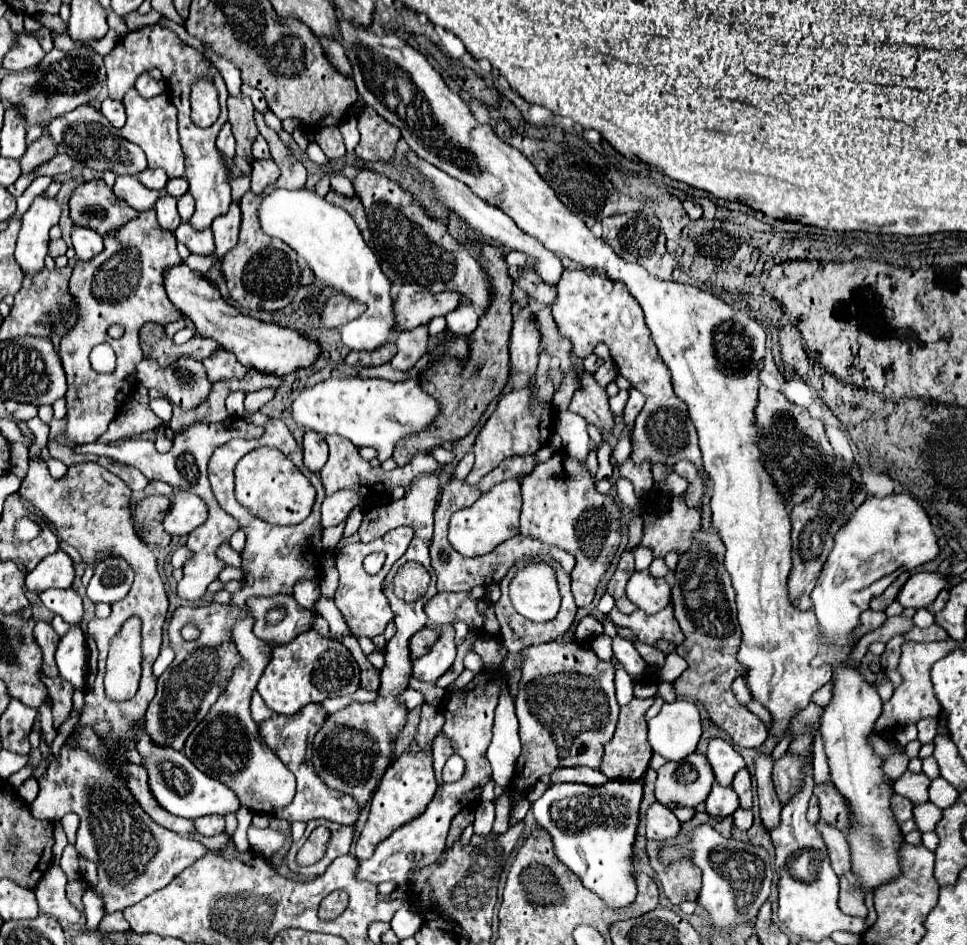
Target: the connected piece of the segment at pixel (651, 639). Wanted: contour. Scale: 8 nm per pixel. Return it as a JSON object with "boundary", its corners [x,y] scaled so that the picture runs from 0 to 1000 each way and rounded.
{"boundary":[[[690,640],[686,647],[677,651],[667,651],[665,647],[644,651],[638,642],[635,642],[630,653],[639,663],[653,666],[659,672],[659,678],[669,680],[669,683],[677,683],[684,676],[696,683],[704,683],[704,678],[708,676],[700,661],[700,655],[696,653],[694,640]]]}

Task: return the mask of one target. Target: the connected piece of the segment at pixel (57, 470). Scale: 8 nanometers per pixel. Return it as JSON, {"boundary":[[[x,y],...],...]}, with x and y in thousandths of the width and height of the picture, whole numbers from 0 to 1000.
{"boundary":[[[46,473],[42,476],[42,483],[47,486],[50,492],[51,501],[56,507],[62,507],[69,501],[70,494],[63,488],[54,485],[49,473]]]}

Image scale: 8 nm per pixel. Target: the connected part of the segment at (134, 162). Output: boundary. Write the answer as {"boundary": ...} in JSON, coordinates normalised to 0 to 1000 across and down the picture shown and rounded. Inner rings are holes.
{"boundary":[[[84,111],[78,117],[59,124],[49,134],[49,139],[59,149],[61,160],[75,166],[75,170],[84,170],[88,177],[94,177],[94,181],[98,183],[117,181],[119,185],[142,187],[142,183],[152,179],[152,166],[146,156],[135,149],[129,149],[123,139],[117,137],[117,132],[113,132],[113,128],[104,122],[104,117],[94,111]]]}

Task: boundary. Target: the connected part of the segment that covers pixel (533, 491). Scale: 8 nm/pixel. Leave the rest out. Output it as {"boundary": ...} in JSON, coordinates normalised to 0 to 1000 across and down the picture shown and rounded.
{"boundary":[[[582,477],[555,492],[539,511],[541,543],[537,566],[576,577],[597,592],[595,602],[590,604],[590,625],[597,642],[607,642],[613,636],[615,621],[628,604],[640,575],[642,539],[630,524],[617,522],[613,511],[615,507],[603,496],[603,492],[588,486]]]}

